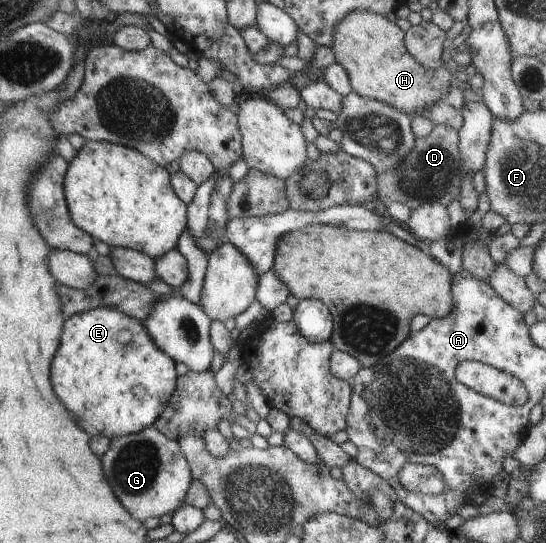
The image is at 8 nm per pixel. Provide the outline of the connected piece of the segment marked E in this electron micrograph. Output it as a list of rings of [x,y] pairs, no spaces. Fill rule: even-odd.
[[[98,307],[67,318],[61,345],[51,365],[51,381],[57,397],[61,403],[65,403],[65,407],[69,407],[79,427],[83,427],[89,435],[121,437],[136,434],[154,425],[175,391],[179,376],[176,363],[155,347],[141,320],[133,319],[133,316],[125,315],[112,307]],[[123,331],[131,331],[131,341],[125,345],[119,341],[119,335]]]

